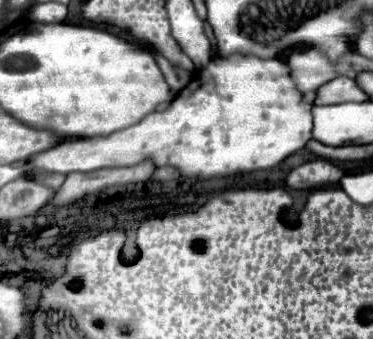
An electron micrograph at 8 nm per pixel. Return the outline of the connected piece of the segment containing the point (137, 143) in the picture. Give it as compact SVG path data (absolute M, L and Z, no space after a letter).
M231 54L229 58L215 56L205 68L199 70L199 80L195 76L163 112L151 112L139 124L113 132L109 136L69 138L59 146L33 156L29 164L35 164L49 172L69 174L113 166L135 166L151 160L155 166L177 168L185 178L215 178L269 170L281 164L287 156L305 148L305 144L313 138L311 108L313 104L305 102L303 94L297 90L287 60L263 60L251 54Z

